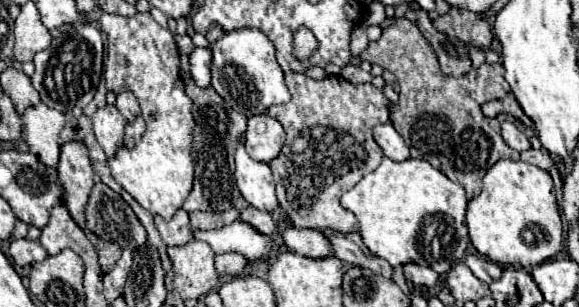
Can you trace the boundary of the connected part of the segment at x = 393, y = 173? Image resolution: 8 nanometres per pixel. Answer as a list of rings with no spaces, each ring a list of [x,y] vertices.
[[[383,158],[379,168],[365,174],[341,196],[341,206],[357,216],[359,234],[369,252],[387,260],[393,268],[413,262],[445,276],[465,258],[469,246],[465,190],[425,160],[393,162]]]

